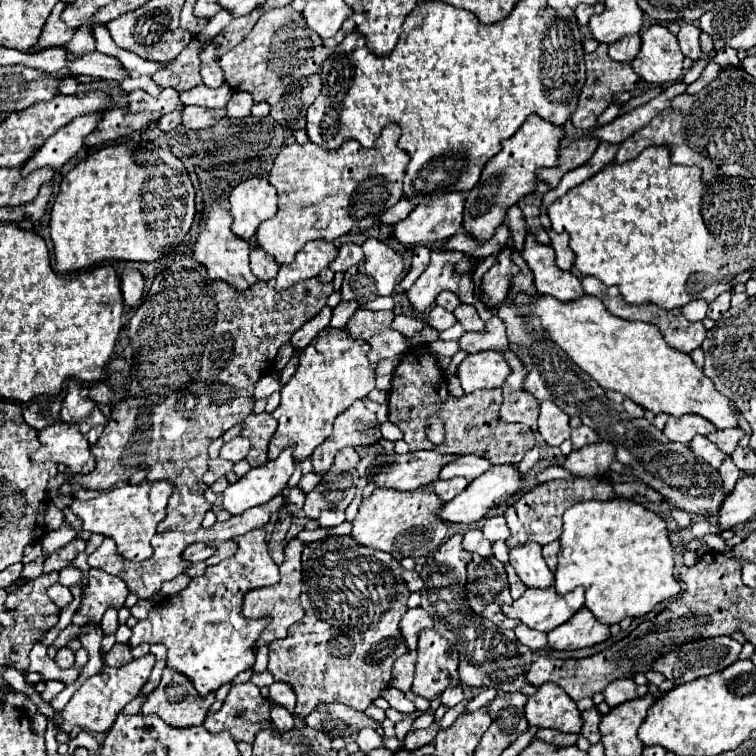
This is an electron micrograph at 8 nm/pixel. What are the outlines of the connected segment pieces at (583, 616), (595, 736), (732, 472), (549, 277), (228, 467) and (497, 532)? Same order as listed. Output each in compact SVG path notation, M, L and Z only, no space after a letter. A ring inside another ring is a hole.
M585 608L579 610L571 622L551 630L547 636L547 646L551 650L581 650L609 640L609 628L601 622L595 622L595 616L591 616L591 612Z
M591 708L591 710L583 712L581 718L583 718L581 734L583 734L591 744L601 742L601 734L599 734L599 720L601 720L601 714L597 712L597 708Z
M727 458L727 462L723 462L723 466L719 468L719 476L721 476L721 484L723 484L723 494L731 494L731 490L735 488L735 482L741 476L741 470L733 464L731 458Z
M531 234L527 236L523 258L535 274L535 288L543 296L553 296L559 302L573 302L585 296L585 290L577 276L559 270L555 266L555 256L549 246L537 244Z
M217 458L217 460L211 460L209 462L209 470L207 470L207 474L203 476L203 482L207 484L207 486L211 486L215 480L219 480L219 478L223 478L227 472L231 472L233 470L233 464L231 462L227 462L227 460L223 460L223 458Z
M497 514L497 516L491 516L491 518L485 520L481 532L483 532L483 536L485 536L487 540L497 542L497 540L505 540L505 538L507 538L509 528L507 528L507 524L505 524L505 518L503 518L501 514Z

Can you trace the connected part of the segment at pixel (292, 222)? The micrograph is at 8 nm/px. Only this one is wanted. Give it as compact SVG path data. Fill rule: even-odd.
M391 124L381 132L371 150L363 150L357 142L345 142L331 154L311 142L285 146L269 172L269 182L279 194L279 212L257 228L257 246L283 266L309 240L333 242L357 222L361 222L361 228L371 228L379 222L381 214L399 202L403 194L407 154L397 148L397 140L399 126Z

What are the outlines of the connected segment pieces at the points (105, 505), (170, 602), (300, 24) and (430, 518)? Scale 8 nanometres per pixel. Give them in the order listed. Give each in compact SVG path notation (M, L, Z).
M141 482L137 486L125 484L85 502L73 498L71 510L81 520L83 530L113 538L117 544L117 554L121 554L125 560L141 562L151 558L151 538L155 536L157 524L165 518L165 508L171 492L173 488L169 482Z
M251 530L247 534L241 534L233 538L237 542L237 552L233 558L227 558L219 562L217 566L211 566L205 570L201 578L193 578L191 584L169 598L163 598L157 606L151 608L149 616L145 620L139 620L137 626L133 628L133 634L129 638L129 646L139 646L143 642L147 644L165 644L167 648L167 668L185 674L193 686L197 688L199 696L207 696L209 692L217 692L223 684L231 682L239 672L245 672L253 666L255 662L255 650L253 644L259 638L259 634L267 626L267 618L261 620L247 620L241 616L241 604L243 604L243 594L255 588L265 588L273 586L279 582L279 566L273 562L269 556L269 548L265 542L265 530Z
M285 6L265 12L257 20L255 28L245 36L245 40L219 56L217 64L225 74L225 82L233 90L249 92L255 104L267 102L273 106L293 82L317 74L327 58L329 50L323 46L319 34L307 26L305 18L299 12L295 12L291 6Z
M375 488L373 494L359 504L357 518L351 522L353 524L351 538L365 548L389 552L395 560L413 556L417 550L431 552L443 542L447 534L445 522L437 518L441 506L443 504L439 502L439 498L435 498L435 494L431 492L417 490L405 494L389 488Z

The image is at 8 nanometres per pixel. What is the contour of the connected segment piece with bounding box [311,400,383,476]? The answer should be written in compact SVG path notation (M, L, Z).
M359 400L351 408L347 408L339 418L335 420L333 434L323 442L323 446L315 448L315 454L311 454L313 472L319 476L325 476L333 464L335 454L345 446L373 446L381 442L381 430L379 420L367 406Z

